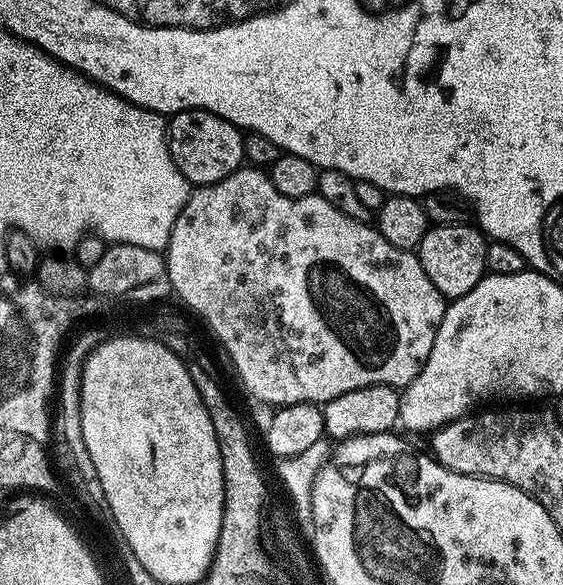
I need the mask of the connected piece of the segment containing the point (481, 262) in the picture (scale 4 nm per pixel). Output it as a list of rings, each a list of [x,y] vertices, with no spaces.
[[[457,220],[447,224],[436,224],[422,236],[418,247],[418,257],[430,280],[438,288],[445,299],[451,300],[466,296],[470,288],[474,288],[484,279],[488,270],[487,250],[489,239],[475,225],[463,226]]]

